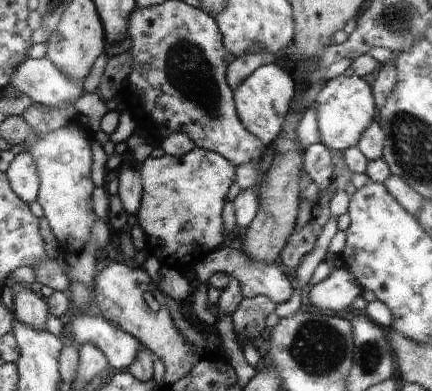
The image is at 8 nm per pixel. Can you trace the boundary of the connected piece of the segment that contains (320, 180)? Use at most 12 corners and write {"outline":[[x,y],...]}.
{"outline":[[323,143],[303,151],[303,171],[313,189],[332,183],[333,160]]}

